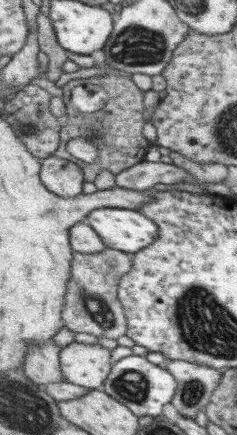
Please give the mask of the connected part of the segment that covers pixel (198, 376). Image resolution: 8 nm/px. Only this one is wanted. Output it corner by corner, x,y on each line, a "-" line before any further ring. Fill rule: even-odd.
169,360
165,367
178,380
178,391
171,403
182,416
195,419
199,412
204,412
213,392
221,384
221,372
186,360

